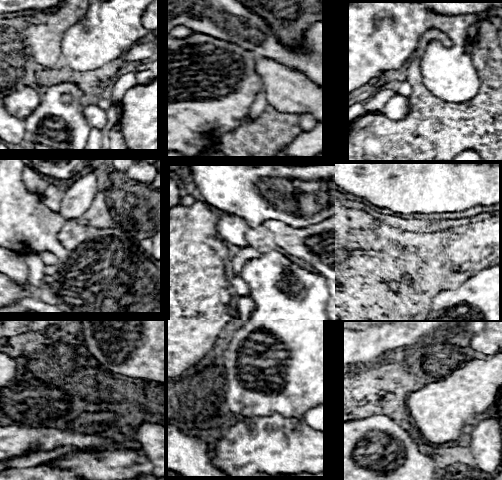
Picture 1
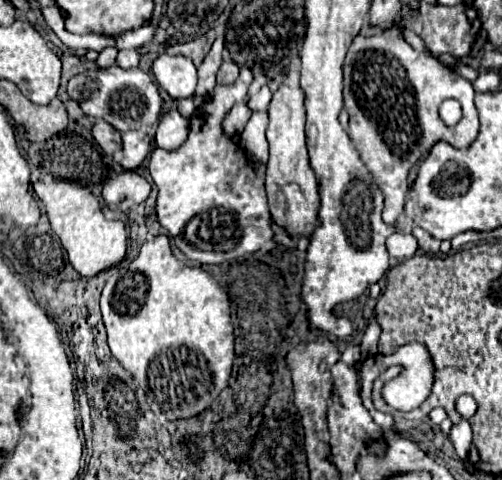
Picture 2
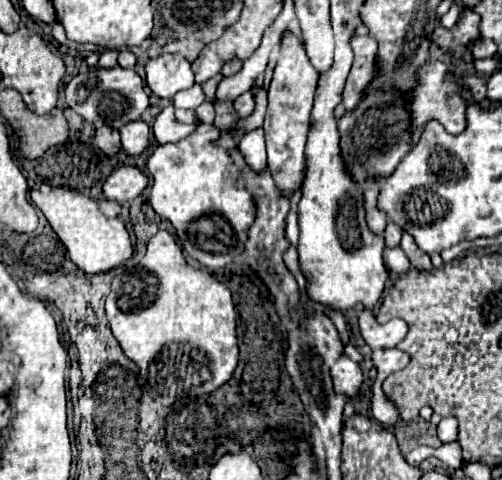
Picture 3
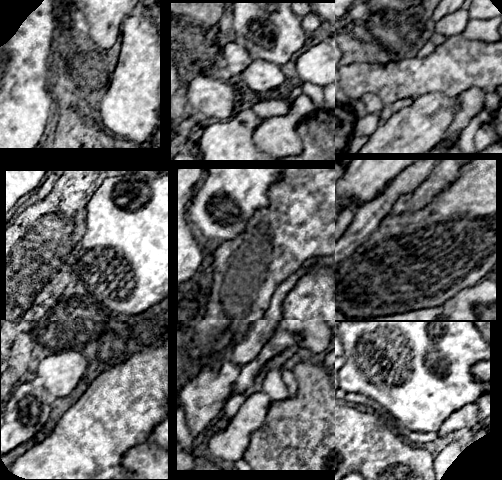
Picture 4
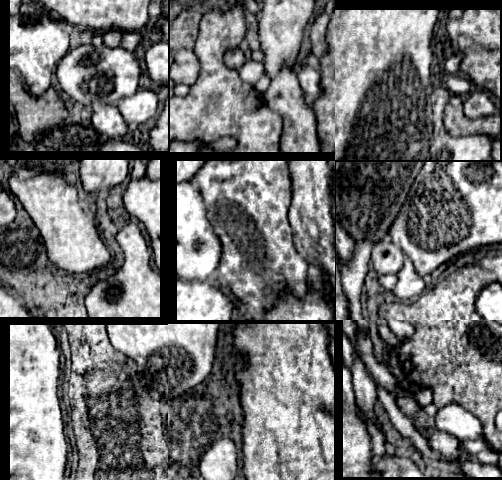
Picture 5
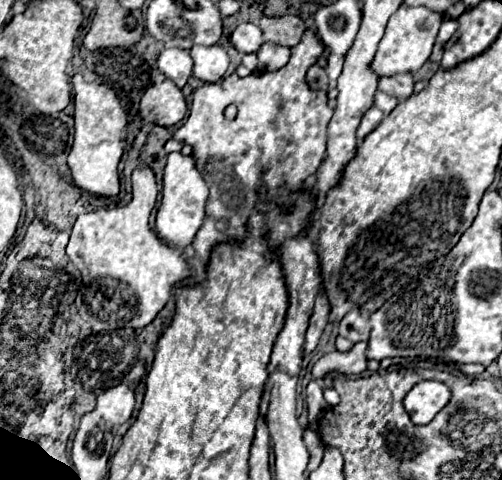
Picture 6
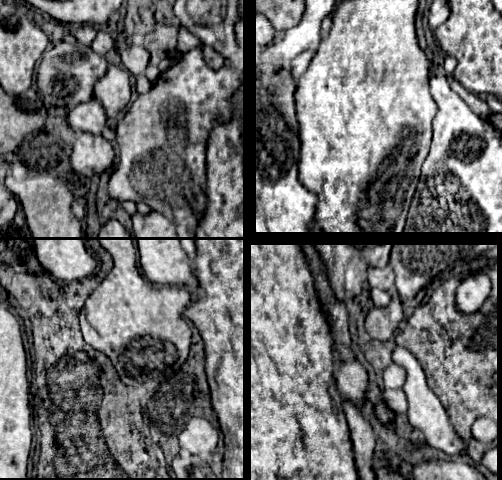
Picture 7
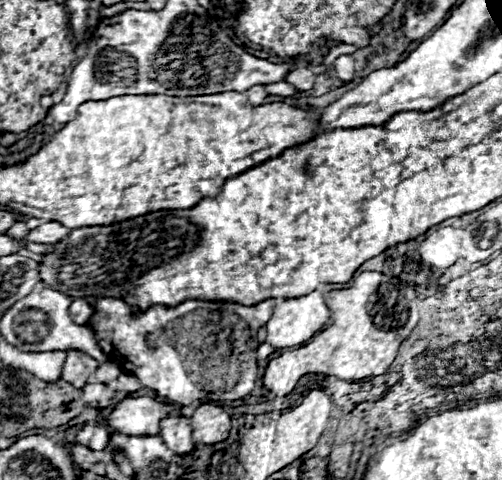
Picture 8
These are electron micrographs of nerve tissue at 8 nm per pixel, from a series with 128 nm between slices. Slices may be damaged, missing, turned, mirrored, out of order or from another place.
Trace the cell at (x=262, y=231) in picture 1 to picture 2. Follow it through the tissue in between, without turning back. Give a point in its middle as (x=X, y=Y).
(x=404, y=224)

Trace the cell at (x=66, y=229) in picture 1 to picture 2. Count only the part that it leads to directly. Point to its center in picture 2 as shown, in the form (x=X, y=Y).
(x=230, y=71)

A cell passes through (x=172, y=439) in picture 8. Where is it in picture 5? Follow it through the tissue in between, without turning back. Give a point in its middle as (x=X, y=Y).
(x=108, y=119)

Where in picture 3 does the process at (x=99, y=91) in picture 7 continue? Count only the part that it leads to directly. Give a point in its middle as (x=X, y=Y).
(x=135, y=136)

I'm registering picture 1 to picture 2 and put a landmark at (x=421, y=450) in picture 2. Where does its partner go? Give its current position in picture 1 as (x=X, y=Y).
(x=378, y=67)

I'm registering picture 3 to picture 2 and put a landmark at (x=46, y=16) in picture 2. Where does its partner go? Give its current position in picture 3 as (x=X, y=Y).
(x=55, y=23)

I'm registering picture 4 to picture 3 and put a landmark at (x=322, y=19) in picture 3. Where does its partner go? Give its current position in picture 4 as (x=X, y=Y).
(x=462, y=129)

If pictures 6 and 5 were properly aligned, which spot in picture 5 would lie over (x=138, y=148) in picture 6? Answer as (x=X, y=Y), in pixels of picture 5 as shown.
(x=99, y=212)

